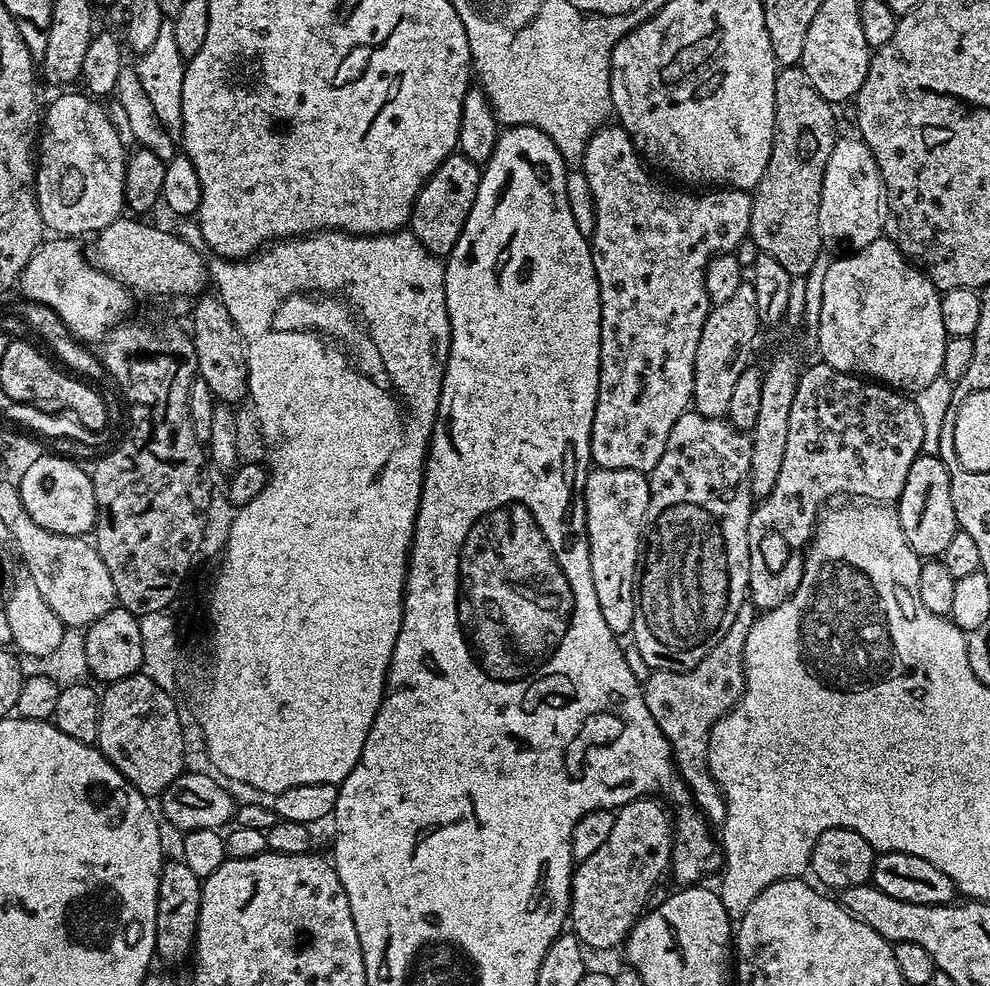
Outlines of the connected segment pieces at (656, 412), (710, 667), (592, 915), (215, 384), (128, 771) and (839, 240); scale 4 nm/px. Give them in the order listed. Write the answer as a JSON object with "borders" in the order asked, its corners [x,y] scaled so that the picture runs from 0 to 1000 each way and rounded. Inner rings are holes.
{"borders":[[[[611,128],[605,130],[594,141],[588,159],[588,173],[596,185],[596,197],[600,197],[600,233],[596,240],[598,249],[598,265],[606,291],[606,386],[604,387],[604,404],[600,416],[600,428],[596,440],[596,456],[598,471],[604,475],[627,475],[640,477],[652,481],[658,480],[661,473],[665,473],[665,465],[673,456],[673,444],[677,444],[677,436],[681,436],[681,428],[689,419],[696,417],[699,407],[699,392],[701,391],[701,365],[704,358],[705,345],[708,342],[710,328],[713,327],[717,313],[715,295],[711,285],[711,275],[715,273],[715,265],[720,260],[739,258],[744,255],[751,243],[757,242],[758,213],[760,212],[760,195],[751,191],[727,191],[726,193],[707,193],[682,195],[679,191],[670,191],[662,187],[655,180],[656,171],[648,161],[631,130],[625,128]]],[[[759,611],[745,615],[745,627],[741,627],[741,635],[737,635],[737,639],[725,647],[725,655],[721,655],[721,659],[717,659],[700,677],[685,682],[663,680],[648,694],[653,720],[657,720],[661,732],[665,732],[665,740],[669,740],[673,753],[679,758],[683,782],[699,804],[703,818],[711,825],[711,831],[723,838],[731,835],[733,813],[725,793],[721,793],[717,785],[715,754],[719,737],[752,705],[754,643],[758,643],[758,635],[764,630],[765,624],[766,618]]],[[[647,809],[628,816],[612,854],[596,870],[581,877],[576,941],[591,962],[618,961],[630,948],[633,950],[640,934],[652,924],[653,907],[676,879],[681,836],[676,825],[671,825],[672,816],[666,813],[663,809]]],[[[206,298],[195,308],[198,309],[194,312],[192,340],[198,356],[201,384],[206,385],[208,391],[212,391],[215,403],[221,409],[241,411],[241,406],[245,407],[251,401],[251,368],[244,339],[240,339],[240,331],[236,331],[236,323],[232,323],[232,314],[228,314],[221,300]]],[[[138,684],[114,690],[104,699],[97,755],[113,778],[136,802],[151,809],[163,803],[187,782],[185,746],[175,703]]],[[[868,140],[845,141],[843,148],[840,149],[838,160],[834,164],[834,172],[830,181],[830,201],[826,209],[826,233],[829,244],[833,248],[841,247],[844,252],[853,252],[848,254],[860,258],[879,249],[879,245],[890,242],[895,218],[895,211],[891,206],[893,202],[893,186],[889,180],[887,164],[880,152]]]]}

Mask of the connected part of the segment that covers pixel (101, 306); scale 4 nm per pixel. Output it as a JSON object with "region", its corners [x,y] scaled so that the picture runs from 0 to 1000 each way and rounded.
{"region":[[[48,241],[36,253],[36,257],[26,266],[26,270],[20,275],[18,293],[20,300],[25,304],[42,306],[42,310],[51,310],[63,327],[67,327],[74,341],[82,347],[104,346],[105,342],[117,332],[130,324],[129,315],[133,312],[134,297],[123,286],[116,284],[113,279],[98,270],[92,263],[85,261],[81,253],[82,244],[77,241]]]}

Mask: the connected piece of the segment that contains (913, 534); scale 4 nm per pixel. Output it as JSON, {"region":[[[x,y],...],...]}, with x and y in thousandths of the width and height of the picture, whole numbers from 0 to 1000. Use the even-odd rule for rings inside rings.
{"region":[[[928,461],[919,473],[919,481],[915,481],[915,493],[907,508],[911,542],[915,542],[915,550],[925,563],[930,566],[953,565],[956,554],[960,554],[960,546],[968,538],[964,509],[960,505],[960,481],[951,469],[948,461]]]}

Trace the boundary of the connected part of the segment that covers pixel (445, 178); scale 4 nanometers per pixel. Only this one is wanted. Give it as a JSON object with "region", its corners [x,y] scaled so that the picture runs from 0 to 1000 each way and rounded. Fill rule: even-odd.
{"region":[[[458,156],[452,158],[446,168],[442,168],[436,180],[428,185],[416,210],[414,234],[434,258],[451,262],[459,254],[467,237],[467,229],[471,229],[471,221],[479,209],[486,173],[486,167],[475,164],[475,160]]]}

